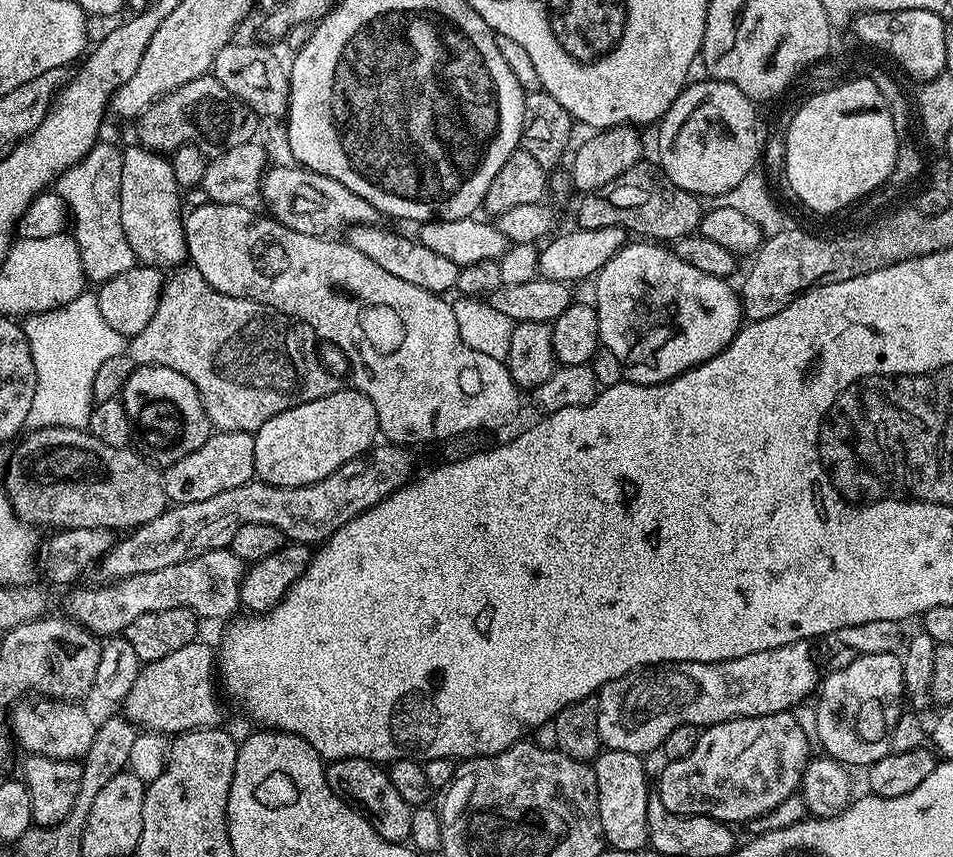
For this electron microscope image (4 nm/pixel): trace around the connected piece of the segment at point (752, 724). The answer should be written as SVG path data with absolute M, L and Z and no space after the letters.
M791 711L709 724L701 731L698 746L694 746L686 758L670 760L663 765L665 768L660 772L658 795L666 810L679 816L705 816L720 821L724 826L744 826L749 820L774 810L780 802L794 795L809 759L806 734L802 734L802 726L798 726Z

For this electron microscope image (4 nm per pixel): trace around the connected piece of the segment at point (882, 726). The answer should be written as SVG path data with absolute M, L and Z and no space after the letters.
M897 654L857 655L852 662L821 681L815 710L824 752L854 768L869 765L891 751L890 734L904 711L903 659Z

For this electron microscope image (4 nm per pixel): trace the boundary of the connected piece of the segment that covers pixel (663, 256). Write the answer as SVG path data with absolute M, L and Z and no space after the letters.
M636 242L640 244L625 243L624 247L618 250L618 254L614 254L614 258L610 258L610 262L606 262L606 266L602 266L600 271L594 277L596 283L596 300L594 299L594 307L598 314L598 330L600 331L600 343L605 348L609 348L618 358L618 362L622 362L624 367L624 380L629 384L667 384L676 376L681 376L686 370L695 368L696 365L706 362L710 358L714 358L722 350L726 350L726 346L730 346L730 342L735 338L737 332L742 327L742 313L740 311L740 298L735 287L731 288L727 279L719 276L711 276L710 274L702 274L702 270L698 270L695 266L690 266L686 262L682 262L682 258L678 258L672 253L671 247L665 246L660 242Z

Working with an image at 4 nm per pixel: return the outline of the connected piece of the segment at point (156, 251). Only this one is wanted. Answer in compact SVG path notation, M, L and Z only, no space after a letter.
M133 146L121 151L121 220L130 249L141 265L155 265L172 270L188 260L184 222L180 212L182 189L176 184L171 159Z

